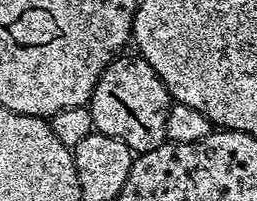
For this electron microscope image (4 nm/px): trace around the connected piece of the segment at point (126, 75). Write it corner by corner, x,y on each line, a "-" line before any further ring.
136,53
125,54
118,54
103,69
87,106
100,134
123,141
135,153
150,151
166,142
165,126
171,96
146,59

